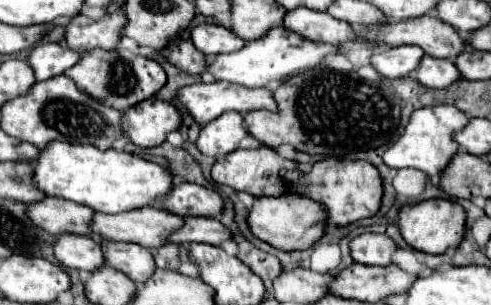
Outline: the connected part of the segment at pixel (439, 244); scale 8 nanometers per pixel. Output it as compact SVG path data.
M429 199L415 205L403 205L399 209L397 227L401 237L417 251L423 253L445 253L449 247L457 247L465 233L465 209L449 199Z

